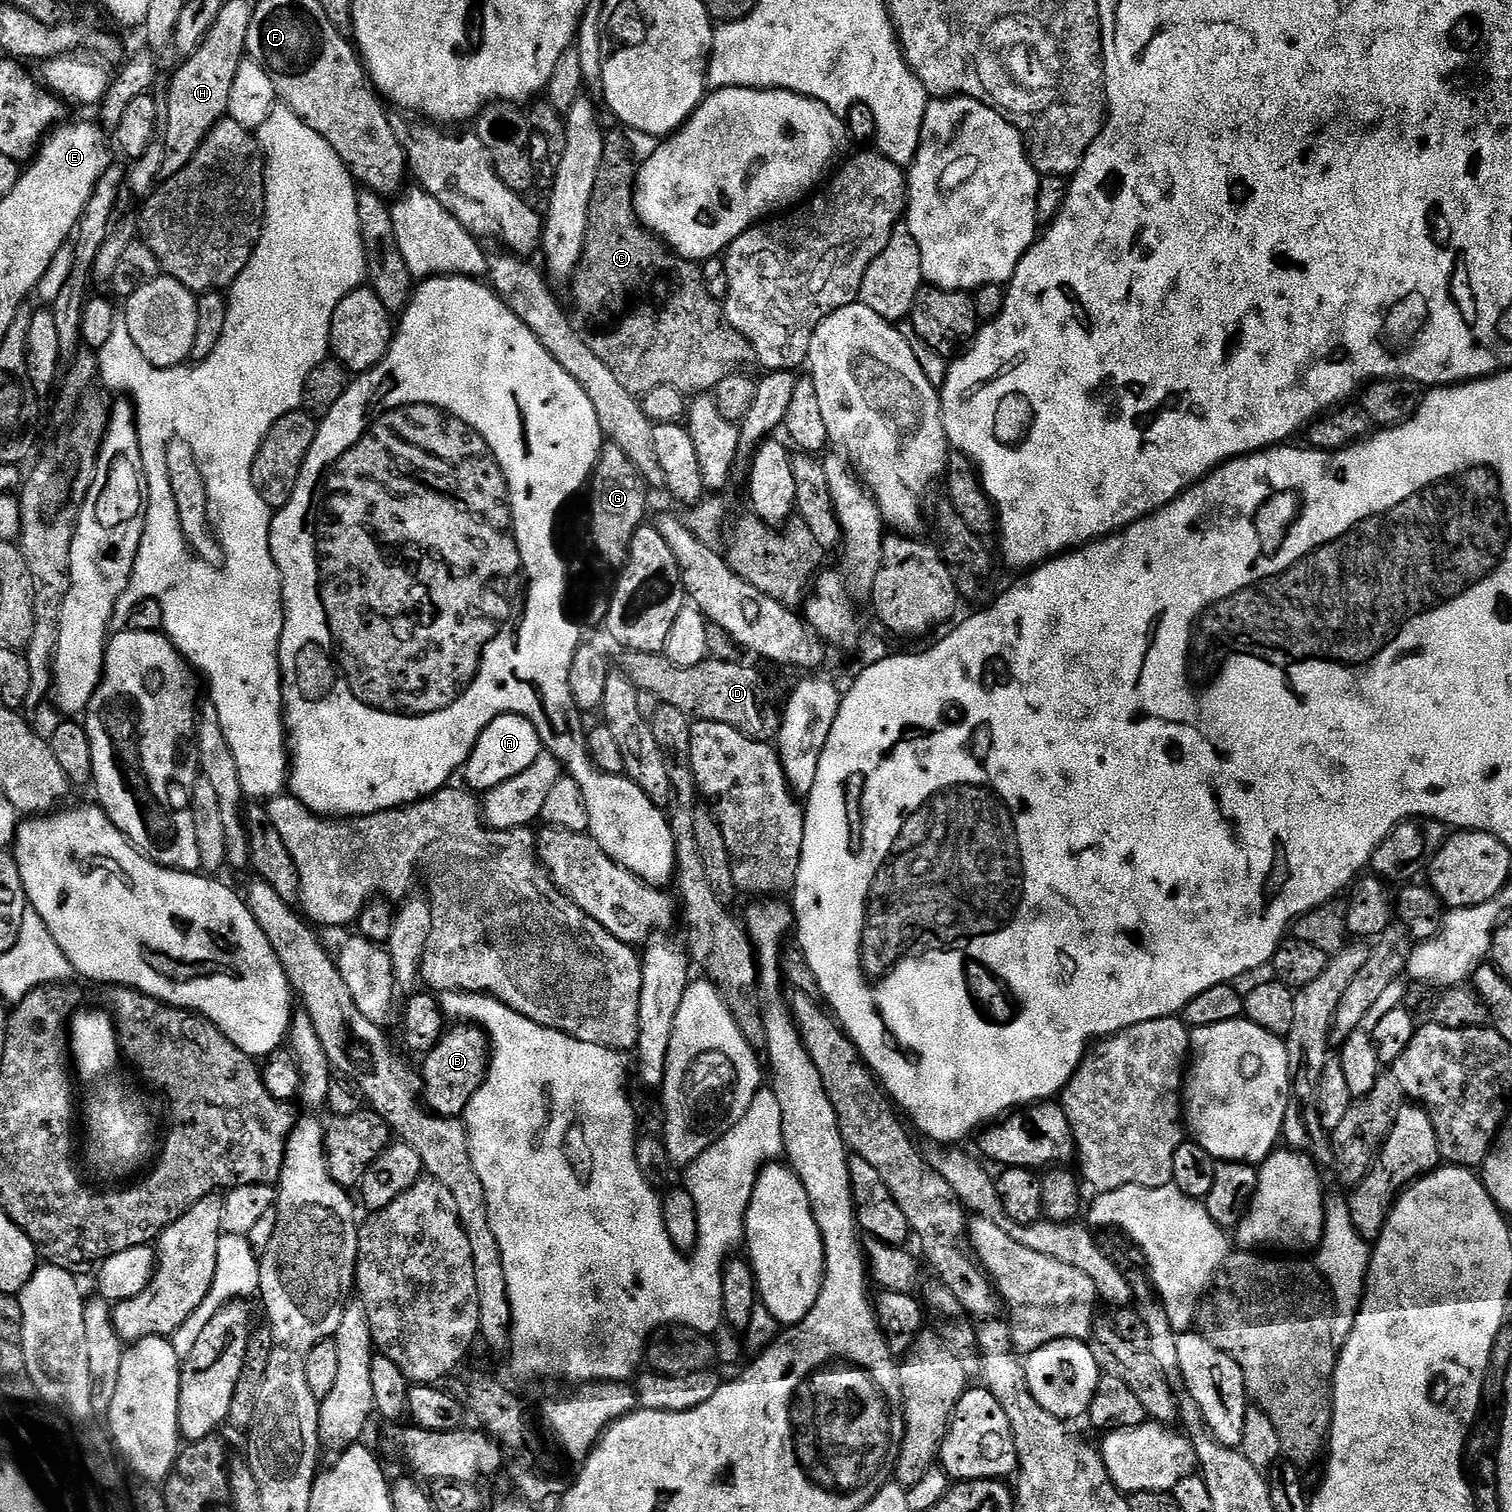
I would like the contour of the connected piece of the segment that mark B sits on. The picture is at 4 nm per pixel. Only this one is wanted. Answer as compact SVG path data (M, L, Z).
M460 1022L457 1025L457 1028L449 1027L437 1044L423 1057L422 1100L427 1111L437 1116L463 1117L470 1106L470 1098L474 1098L488 1073L488 1033L479 1024Z

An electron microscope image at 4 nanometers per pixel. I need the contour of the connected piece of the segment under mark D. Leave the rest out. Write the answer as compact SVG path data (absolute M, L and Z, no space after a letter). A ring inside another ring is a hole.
M625 651L623 655L618 664L619 671L637 689L658 694L661 704L676 706L693 721L722 722L726 726L734 726L734 730L746 734L752 740L772 742L779 737L782 712L779 707L772 705L768 697L768 684L760 677L758 669L736 664L735 659L707 658L698 665L683 668L658 652Z

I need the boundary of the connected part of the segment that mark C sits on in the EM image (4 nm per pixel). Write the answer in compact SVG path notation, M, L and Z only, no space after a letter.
M609 131L606 136L604 165L598 170L598 182L590 202L584 256L571 281L572 296L576 299L575 323L586 329L590 350L618 374L618 382L633 394L649 392L654 386L674 386L685 394L711 393L722 378L744 372L747 364L753 363L752 347L741 332L722 319L721 301L710 298L702 282L700 264L672 251L640 221L636 213L638 168L635 163L632 165L625 133L620 132Z

